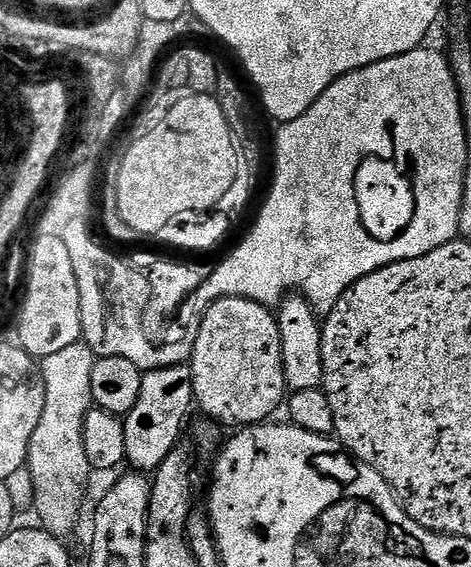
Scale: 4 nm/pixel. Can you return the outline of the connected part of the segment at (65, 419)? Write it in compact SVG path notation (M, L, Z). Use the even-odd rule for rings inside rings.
M82 340L40 363L44 376L44 406L38 427L31 436L27 474L29 470L29 482L37 493L33 502L41 517L40 529L62 540L69 540L81 518L81 501L91 475L87 452L83 449L82 430L83 420L93 406L91 372L96 359L93 349Z

